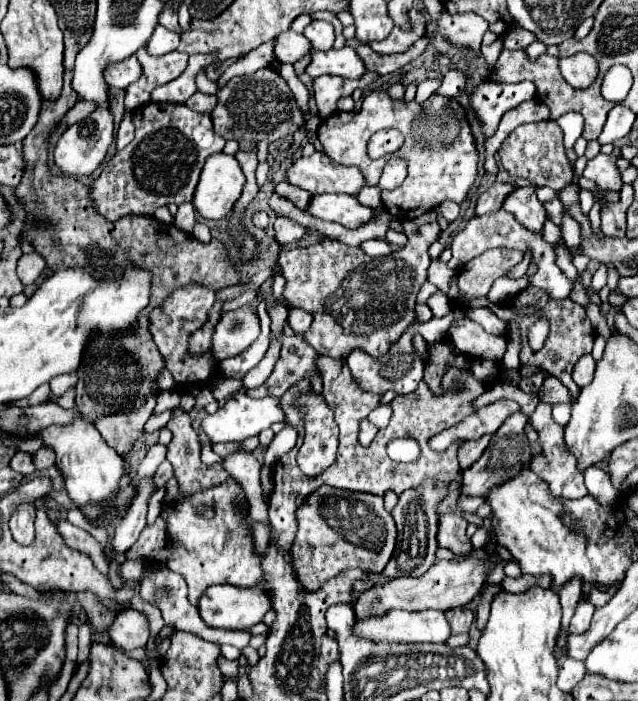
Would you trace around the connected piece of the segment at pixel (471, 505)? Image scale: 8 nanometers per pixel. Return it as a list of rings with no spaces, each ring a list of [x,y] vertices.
[[[461,494],[461,496],[459,496],[459,502],[457,502],[457,508],[459,508],[461,512],[465,512],[465,514],[473,514],[481,504],[483,504],[481,498],[473,498],[473,496]]]

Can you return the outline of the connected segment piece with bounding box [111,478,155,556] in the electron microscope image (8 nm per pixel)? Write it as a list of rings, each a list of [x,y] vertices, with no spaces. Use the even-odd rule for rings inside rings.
[[[145,478],[139,486],[137,486],[137,496],[131,504],[131,508],[127,510],[127,514],[121,516],[117,528],[115,528],[115,536],[111,540],[111,554],[113,556],[121,556],[125,554],[139,538],[141,530],[145,528],[145,516],[147,516],[147,502],[149,496],[153,494],[153,480]]]

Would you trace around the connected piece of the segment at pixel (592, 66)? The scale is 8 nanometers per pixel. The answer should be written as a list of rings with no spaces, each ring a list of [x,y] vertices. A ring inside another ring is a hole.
[[[575,54],[571,58],[563,58],[559,62],[559,70],[563,74],[563,78],[573,86],[573,88],[587,88],[597,72],[599,72],[599,66],[597,66],[597,60],[589,54]]]

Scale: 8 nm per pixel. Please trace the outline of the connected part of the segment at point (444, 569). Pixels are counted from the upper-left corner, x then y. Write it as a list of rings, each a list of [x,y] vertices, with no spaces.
[[[469,554],[461,562],[437,560],[437,564],[433,564],[433,568],[429,568],[429,572],[425,572],[425,576],[421,576],[421,578],[397,578],[385,586],[371,586],[369,590],[365,590],[359,596],[359,600],[355,604],[355,614],[359,620],[365,620],[371,616],[383,616],[391,608],[445,610],[445,608],[453,608],[453,606],[465,606],[475,598],[475,594],[479,594],[489,572],[495,566],[499,566],[499,564],[495,564],[491,560],[477,558],[473,554]]]

